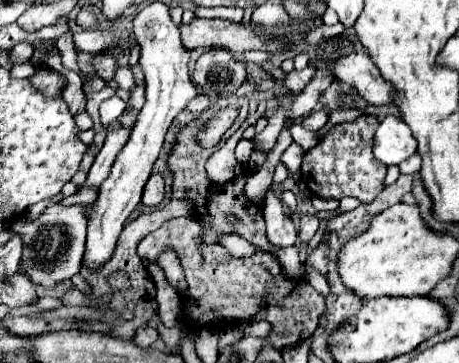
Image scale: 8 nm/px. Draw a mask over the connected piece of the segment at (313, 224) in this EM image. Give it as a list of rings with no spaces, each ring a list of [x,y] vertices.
[[[305,215],[301,217],[301,225],[299,225],[299,239],[301,243],[309,243],[309,239],[313,239],[313,235],[319,229],[319,219],[313,215]]]

